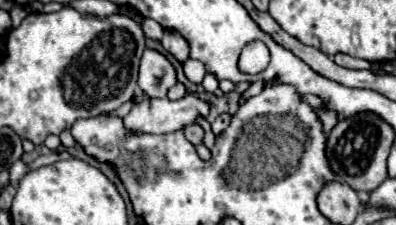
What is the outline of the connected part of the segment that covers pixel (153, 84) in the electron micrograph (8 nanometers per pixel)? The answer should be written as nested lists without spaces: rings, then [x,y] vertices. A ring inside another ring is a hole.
[[[146,49],[140,61],[140,73],[138,73],[138,87],[148,95],[148,97],[166,97],[168,89],[176,83],[176,73],[170,61],[154,51]]]

